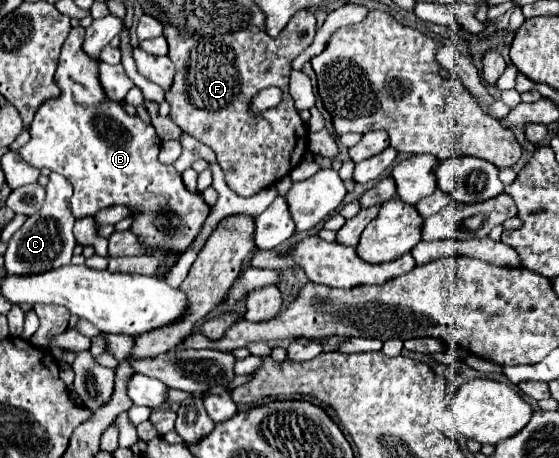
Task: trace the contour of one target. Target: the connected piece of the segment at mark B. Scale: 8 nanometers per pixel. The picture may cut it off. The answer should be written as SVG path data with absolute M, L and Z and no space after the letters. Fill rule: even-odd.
M72 28L54 74L60 96L46 100L36 110L30 142L18 152L34 168L48 168L70 180L74 186L72 214L76 220L118 204L130 208L134 212L130 230L144 248L152 250L150 256L162 262L156 278L164 280L200 234L210 206L200 194L184 186L174 166L158 162L160 138L154 126L142 122L138 116L126 114L122 104L106 100L98 82L98 62L84 54L82 40L84 28Z

